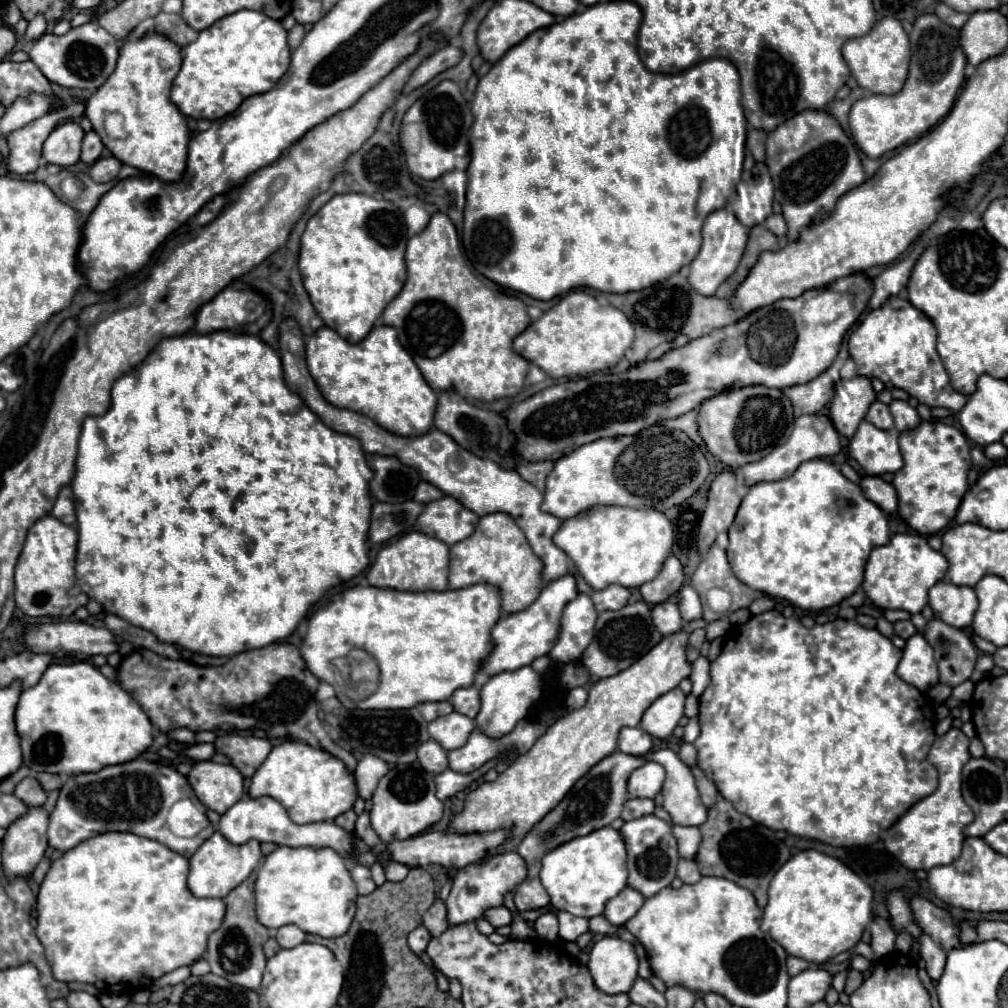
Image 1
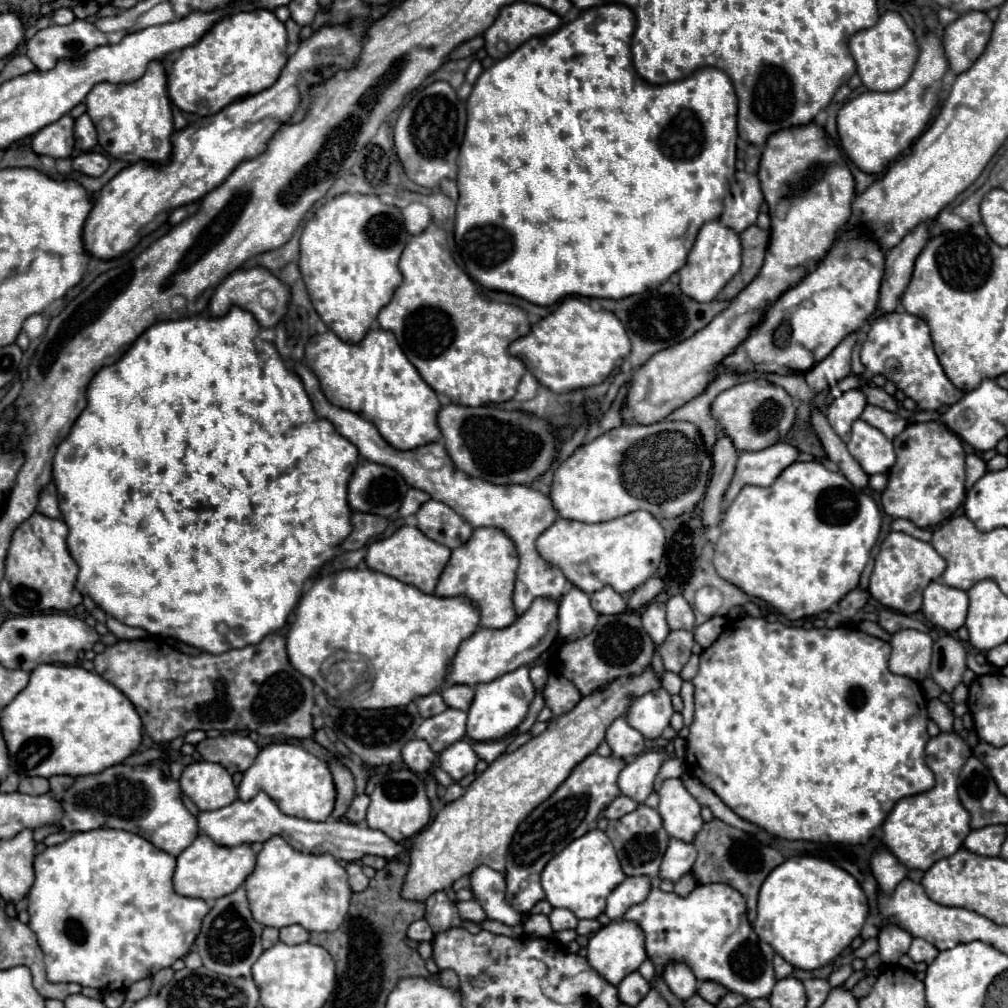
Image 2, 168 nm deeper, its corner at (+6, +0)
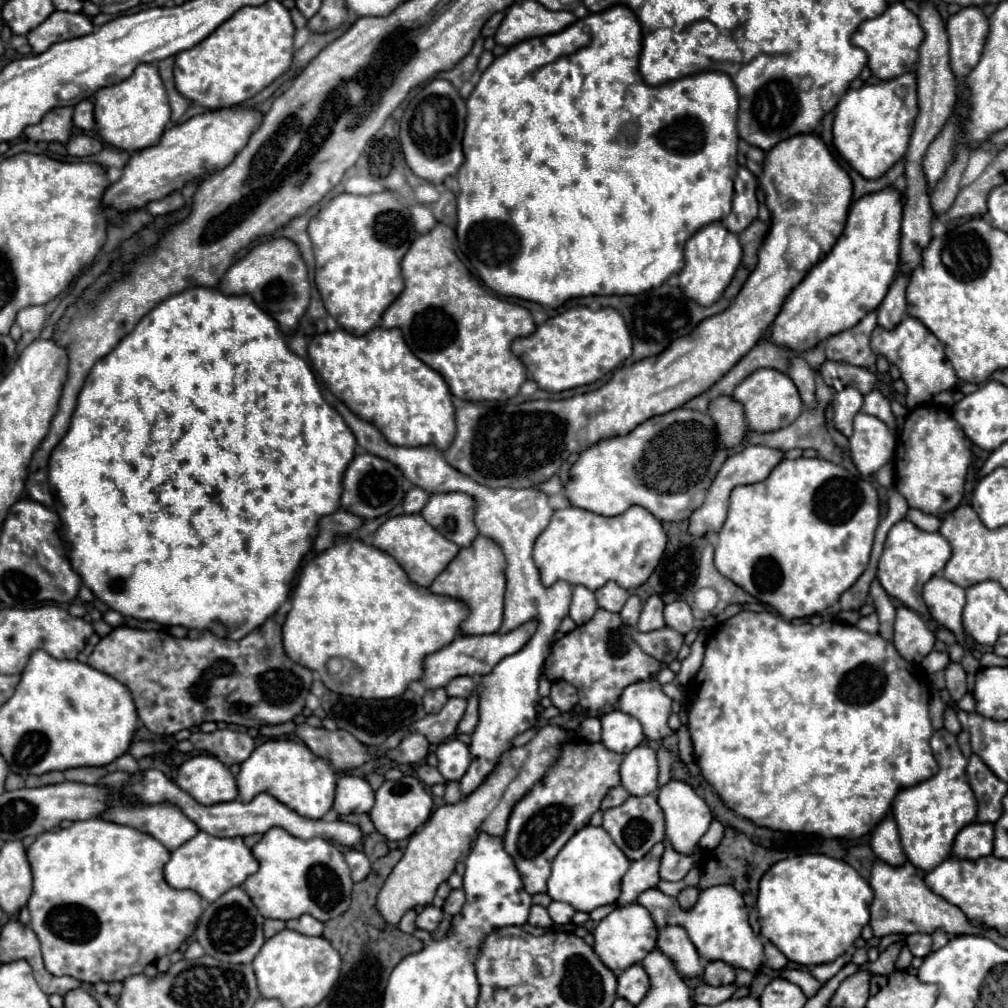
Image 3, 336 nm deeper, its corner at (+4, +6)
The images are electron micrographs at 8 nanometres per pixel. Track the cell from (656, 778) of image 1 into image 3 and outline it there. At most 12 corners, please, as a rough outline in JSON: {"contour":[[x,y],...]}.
{"contour":[[632,749],[620,767],[630,795],[658,791],[656,751]]}

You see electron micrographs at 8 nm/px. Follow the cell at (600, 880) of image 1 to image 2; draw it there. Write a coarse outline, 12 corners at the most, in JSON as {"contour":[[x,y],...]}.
{"contour":[[600,829],[540,875],[552,907],[596,919],[626,879]]}

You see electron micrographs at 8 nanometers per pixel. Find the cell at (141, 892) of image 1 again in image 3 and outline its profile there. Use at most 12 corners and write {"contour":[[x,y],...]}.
{"contour":[[104,821],[26,849],[52,975],[122,981],[194,933],[170,853]]}

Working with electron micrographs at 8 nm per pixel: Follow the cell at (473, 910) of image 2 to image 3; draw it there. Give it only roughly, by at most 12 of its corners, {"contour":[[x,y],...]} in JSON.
{"contour":[[462,889],[450,891],[444,913],[456,915],[464,905]]}

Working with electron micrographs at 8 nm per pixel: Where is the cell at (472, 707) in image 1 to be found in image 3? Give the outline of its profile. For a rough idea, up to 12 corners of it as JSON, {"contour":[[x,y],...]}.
{"contour":[[456,677],[446,685],[450,697],[468,699],[476,689],[472,677]]}

